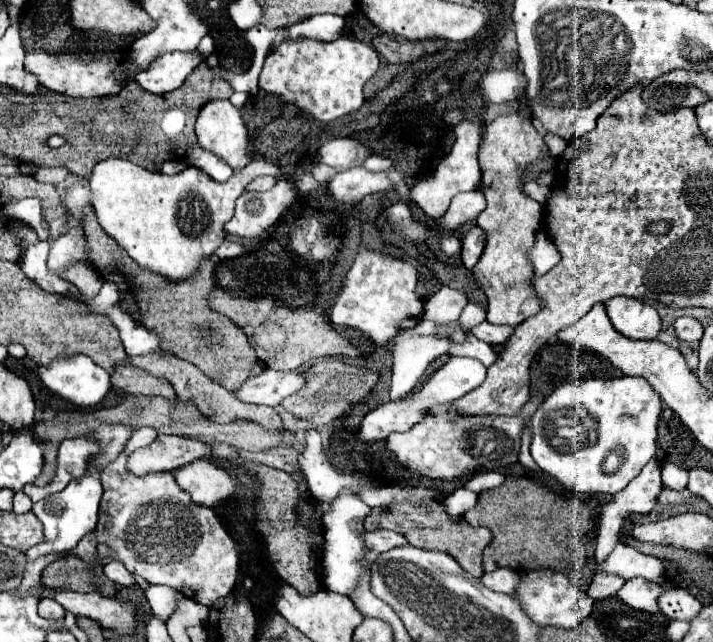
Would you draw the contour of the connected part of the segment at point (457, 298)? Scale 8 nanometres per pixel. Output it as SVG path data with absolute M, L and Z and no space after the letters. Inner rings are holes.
M441 287L425 305L423 305L423 319L435 321L437 325L447 325L459 319L463 307L467 305L467 297L461 291L451 287Z

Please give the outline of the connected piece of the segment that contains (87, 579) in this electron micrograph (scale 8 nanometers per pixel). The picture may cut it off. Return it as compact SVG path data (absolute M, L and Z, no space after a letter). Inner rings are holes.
M69 555L45 567L43 585L49 589L69 589L75 593L103 593L105 597L115 597L117 587L103 575L103 569L85 565L79 557Z

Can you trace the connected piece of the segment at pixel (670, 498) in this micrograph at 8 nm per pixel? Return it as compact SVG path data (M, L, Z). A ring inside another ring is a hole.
M663 487L663 493L659 497L659 503L663 505L677 505L677 503L691 503L695 497L689 493L689 491L683 491L683 493L675 493L667 487Z

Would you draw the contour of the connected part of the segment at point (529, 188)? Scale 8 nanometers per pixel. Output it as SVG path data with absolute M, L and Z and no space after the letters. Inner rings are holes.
M529 181L529 183L525 183L525 193L529 193L529 197L531 199L535 199L537 203L541 203L541 205L545 205L545 201L549 199L549 193L551 193L551 187L547 187L547 185L539 185L537 181Z

